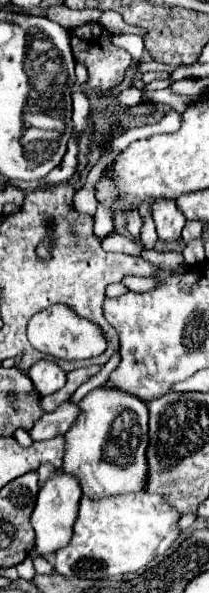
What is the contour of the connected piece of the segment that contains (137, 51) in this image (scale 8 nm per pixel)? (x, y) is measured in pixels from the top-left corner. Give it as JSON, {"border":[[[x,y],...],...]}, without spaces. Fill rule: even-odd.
{"border":[[[113,35],[113,43],[121,49],[125,49],[127,53],[131,53],[133,57],[133,63],[131,67],[127,69],[127,77],[135,77],[135,71],[139,67],[139,59],[141,59],[141,53],[143,53],[143,39],[137,37],[137,35]]]}

